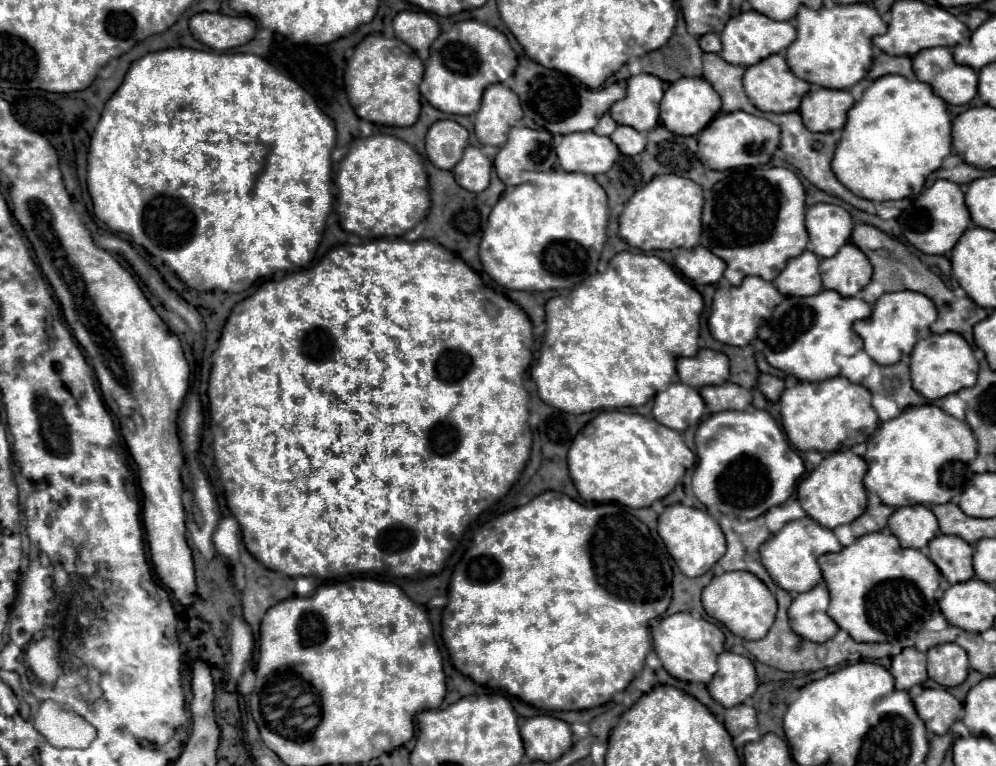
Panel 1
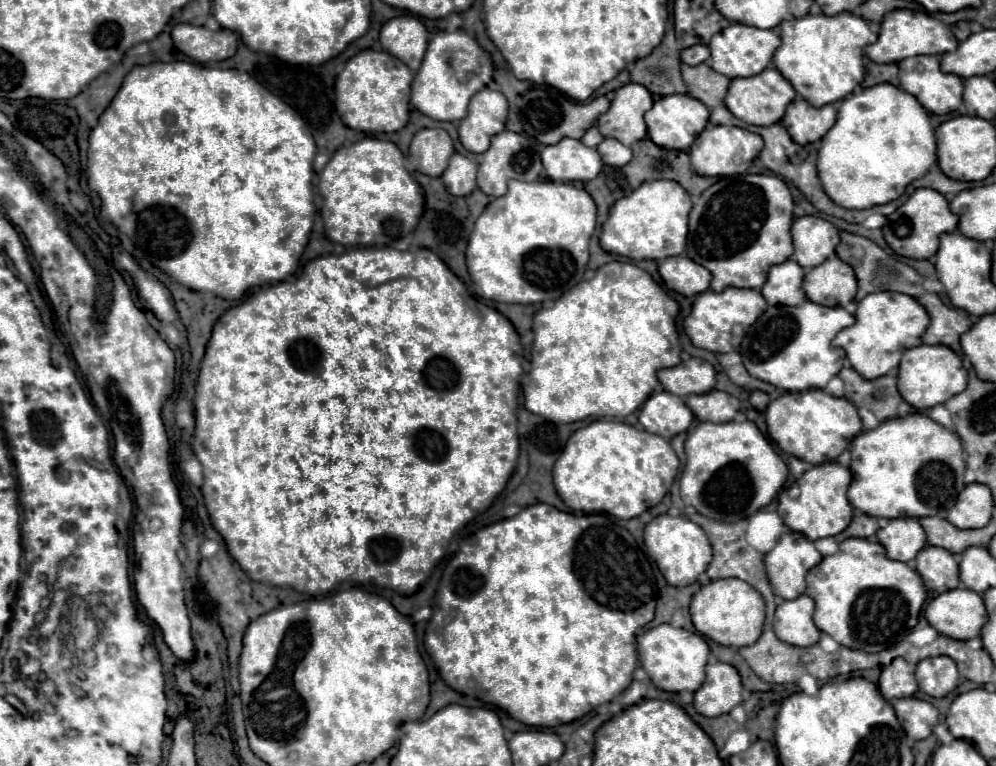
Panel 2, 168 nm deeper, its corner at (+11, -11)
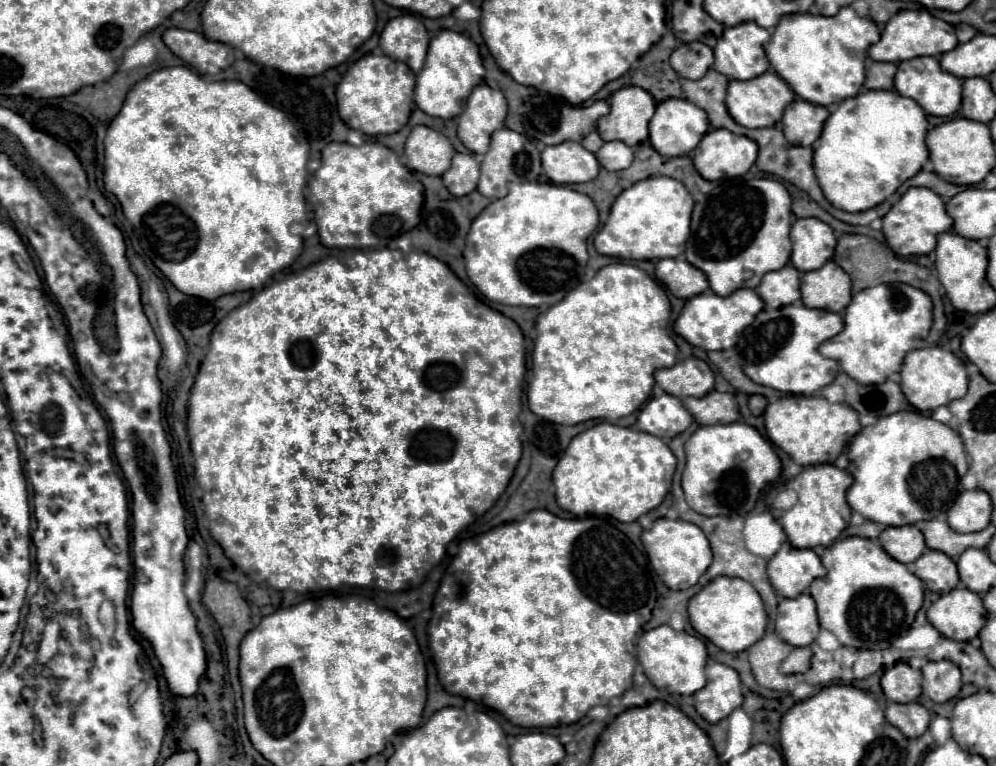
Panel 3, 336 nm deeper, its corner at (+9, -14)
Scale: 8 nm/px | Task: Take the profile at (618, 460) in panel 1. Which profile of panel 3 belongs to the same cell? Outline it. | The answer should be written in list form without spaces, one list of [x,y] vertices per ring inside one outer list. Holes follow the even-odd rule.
[[[600,422],[592,426],[590,430],[580,432],[576,438],[572,438],[570,446],[566,448],[564,456],[554,468],[552,480],[556,488],[556,500],[562,510],[568,510],[580,518],[582,516],[612,516],[620,522],[634,522],[664,500],[664,496],[670,490],[670,468],[674,474],[676,458],[660,438],[654,438],[652,434],[646,434],[634,428],[622,428],[608,422]]]

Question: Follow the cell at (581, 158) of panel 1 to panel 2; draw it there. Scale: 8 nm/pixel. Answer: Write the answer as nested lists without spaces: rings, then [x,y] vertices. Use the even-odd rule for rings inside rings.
[[[562,139],[542,151],[542,163],[552,181],[590,181],[602,169],[602,159],[596,149],[582,145],[576,139]]]

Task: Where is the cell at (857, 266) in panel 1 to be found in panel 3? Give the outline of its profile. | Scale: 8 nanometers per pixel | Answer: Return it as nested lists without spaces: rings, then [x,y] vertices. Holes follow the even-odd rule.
[[[830,260],[822,268],[802,274],[800,292],[808,308],[842,312],[852,298],[852,284],[850,276]]]

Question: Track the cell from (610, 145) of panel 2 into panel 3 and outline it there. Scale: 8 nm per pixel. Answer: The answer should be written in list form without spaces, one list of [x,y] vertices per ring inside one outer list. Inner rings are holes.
[[[606,142],[598,152],[596,152],[596,158],[598,162],[610,170],[610,172],[618,172],[618,170],[624,170],[632,164],[634,160],[634,154],[632,154],[632,148],[626,146],[624,142]]]

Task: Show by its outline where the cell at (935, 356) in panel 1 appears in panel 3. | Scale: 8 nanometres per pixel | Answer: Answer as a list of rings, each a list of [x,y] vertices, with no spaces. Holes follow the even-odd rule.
[[[928,346],[906,354],[900,376],[902,376],[900,386],[904,396],[914,408],[922,412],[950,404],[952,400],[962,398],[968,390],[968,374],[966,374],[964,362],[944,346]]]

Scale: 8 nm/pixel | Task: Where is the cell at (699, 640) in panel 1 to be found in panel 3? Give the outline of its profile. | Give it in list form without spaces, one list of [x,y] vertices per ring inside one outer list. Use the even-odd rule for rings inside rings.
[[[658,626],[644,632],[636,646],[638,662],[644,668],[644,674],[656,688],[668,688],[678,694],[694,694],[706,686],[704,666],[708,662],[706,646],[700,638],[686,632],[676,632],[670,626]]]

